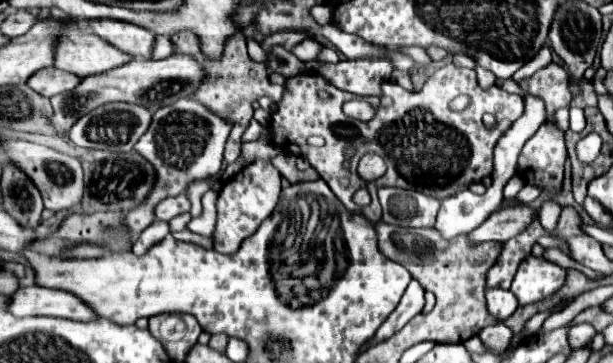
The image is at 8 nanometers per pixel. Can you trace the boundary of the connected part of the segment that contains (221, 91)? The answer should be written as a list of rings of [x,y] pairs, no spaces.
[[[238,30],[234,36],[230,36],[224,44],[224,52],[218,60],[208,60],[204,62],[208,74],[206,74],[206,82],[202,82],[202,86],[198,88],[198,94],[194,94],[192,98],[210,106],[212,110],[216,110],[218,114],[226,116],[226,118],[234,118],[234,130],[230,132],[230,138],[226,142],[226,152],[224,152],[224,160],[228,164],[236,162],[238,156],[240,156],[240,144],[242,144],[242,134],[250,122],[250,116],[252,116],[252,104],[254,100],[258,100],[261,97],[269,97],[276,104],[281,101],[283,97],[284,86],[278,86],[278,84],[272,84],[268,80],[268,74],[266,74],[266,68],[264,64],[260,62],[254,62],[250,56],[248,56],[248,50],[246,50],[246,38],[244,34]]]

